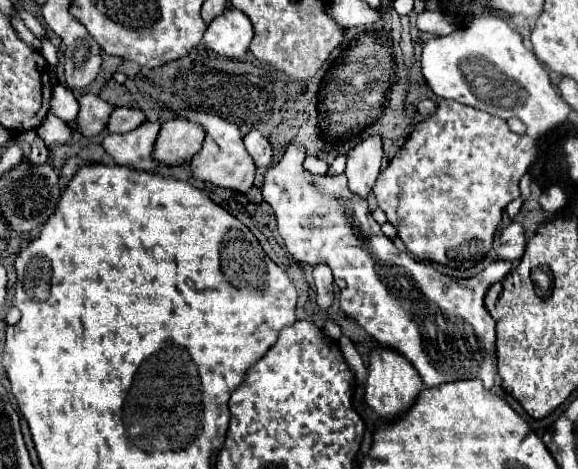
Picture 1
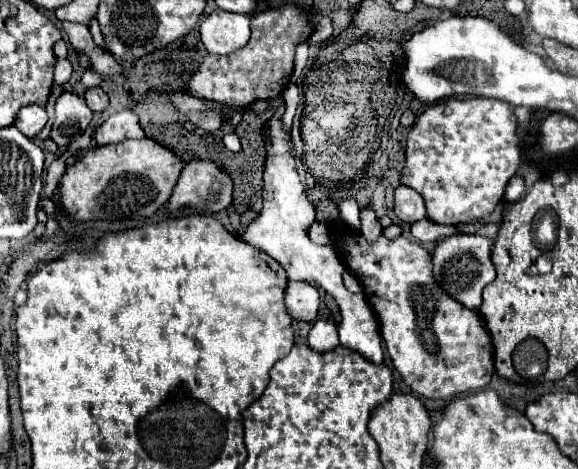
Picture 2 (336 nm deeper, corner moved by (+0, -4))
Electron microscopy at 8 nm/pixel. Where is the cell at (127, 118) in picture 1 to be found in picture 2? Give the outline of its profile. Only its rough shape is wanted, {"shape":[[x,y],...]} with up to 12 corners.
{"shape":[[91,88],[85,102],[93,112],[103,112],[109,98],[101,88]]}

